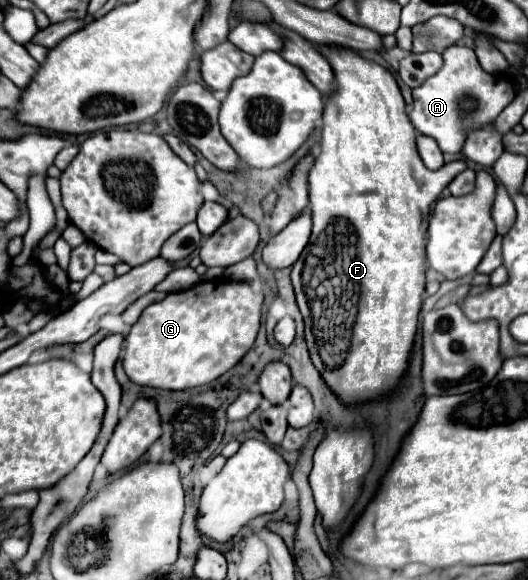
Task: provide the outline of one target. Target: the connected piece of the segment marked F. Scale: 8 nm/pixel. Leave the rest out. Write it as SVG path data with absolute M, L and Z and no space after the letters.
M332 47L328 53L324 51L324 55L330 61L334 75L336 75L336 93L324 99L326 107L324 107L324 117L322 117L324 119L322 143L320 143L322 151L310 169L310 205L312 205L310 211L312 211L314 227L312 227L312 235L310 235L306 249L302 251L300 259L292 267L290 279L292 279L294 293L296 293L296 303L300 307L302 317L304 317L304 335L306 335L306 345L308 345L312 365L318 369L318 373L322 373L324 381L330 385L330 389L334 389L336 397L344 405L350 407L350 405L358 405L358 403L366 403L366 401L376 401L380 397L390 397L392 393L398 391L398 387L406 375L406 369L408 369L408 363L412 357L412 349L414 349L414 337L416 337L416 329L418 329L418 313L422 309L422 295L424 295L424 283L426 283L426 231L428 231L430 207L436 203L442 189L458 173L462 173L466 169L466 163L452 161L452 163L442 165L437 171L426 169L417 151L414 125L410 123L410 119L406 115L404 99L402 99L402 93L400 93L392 73L376 63L362 59L360 55L356 55L350 49Z

